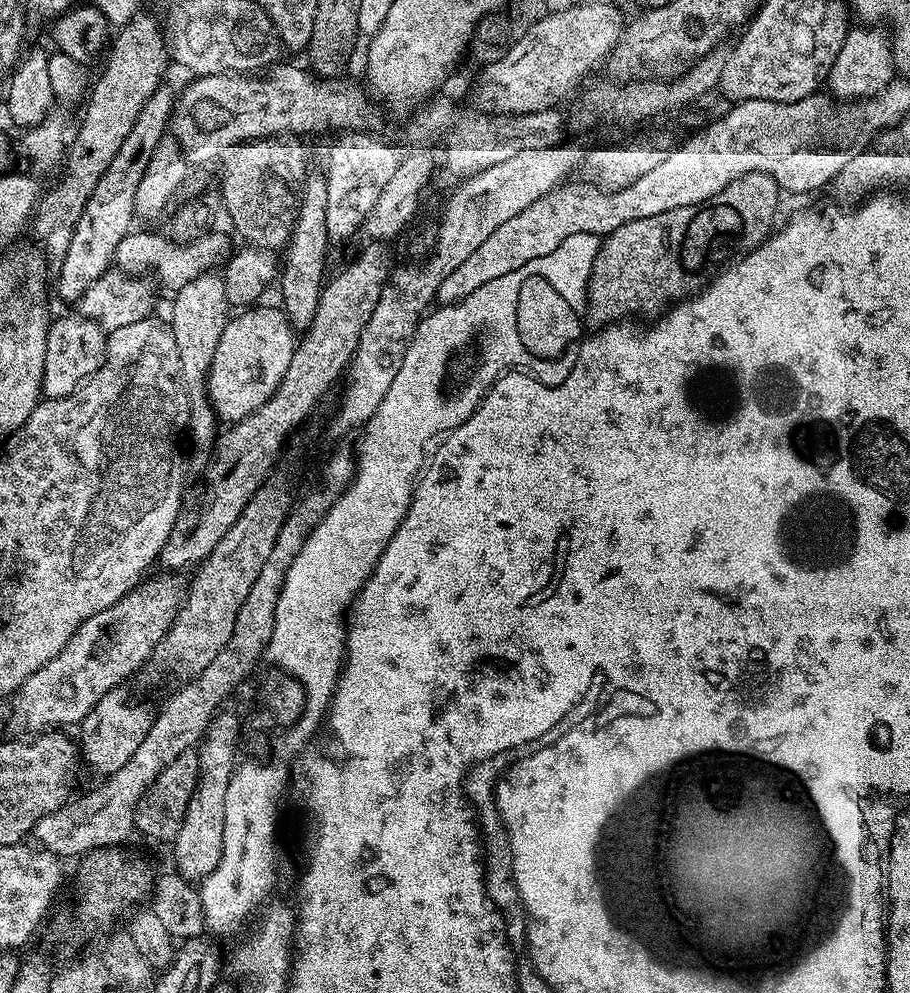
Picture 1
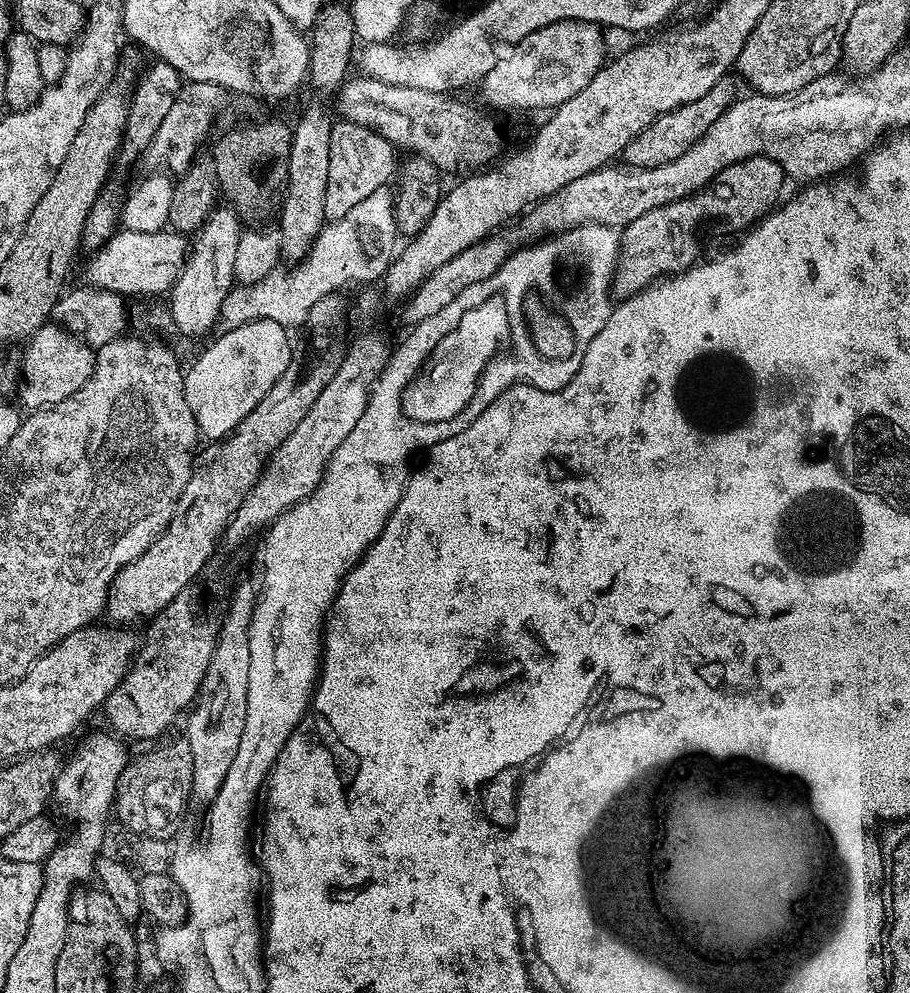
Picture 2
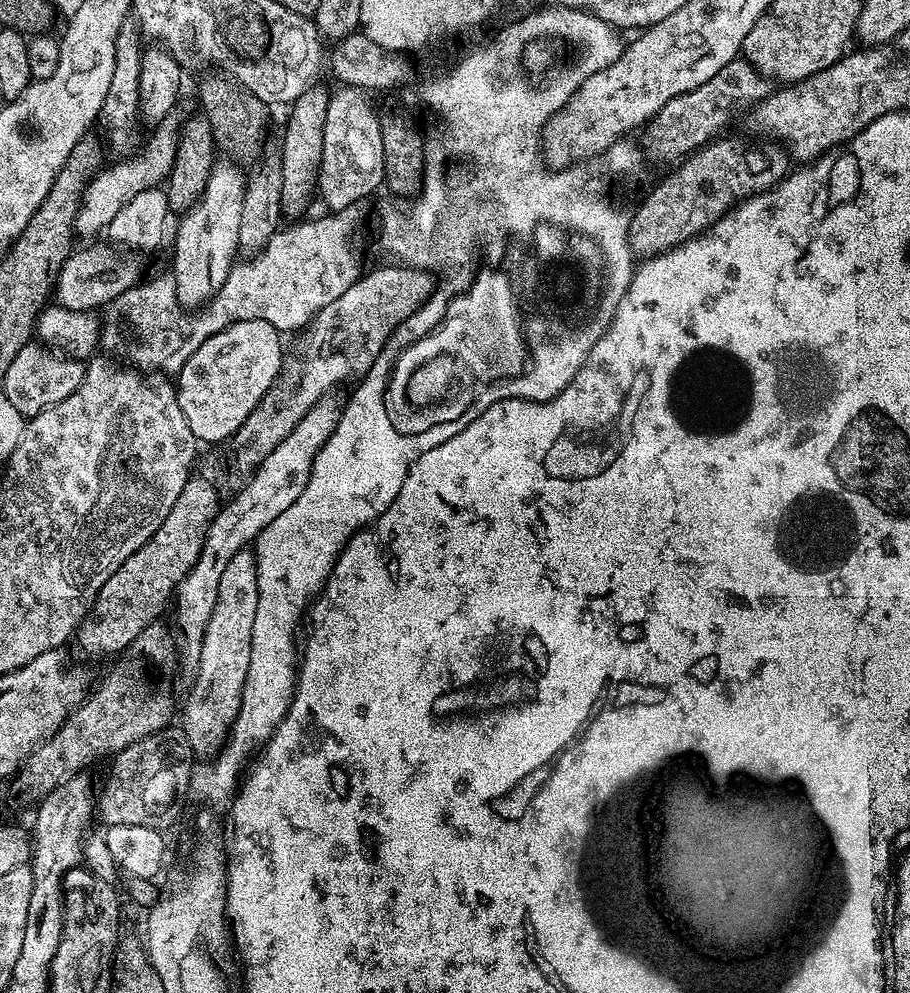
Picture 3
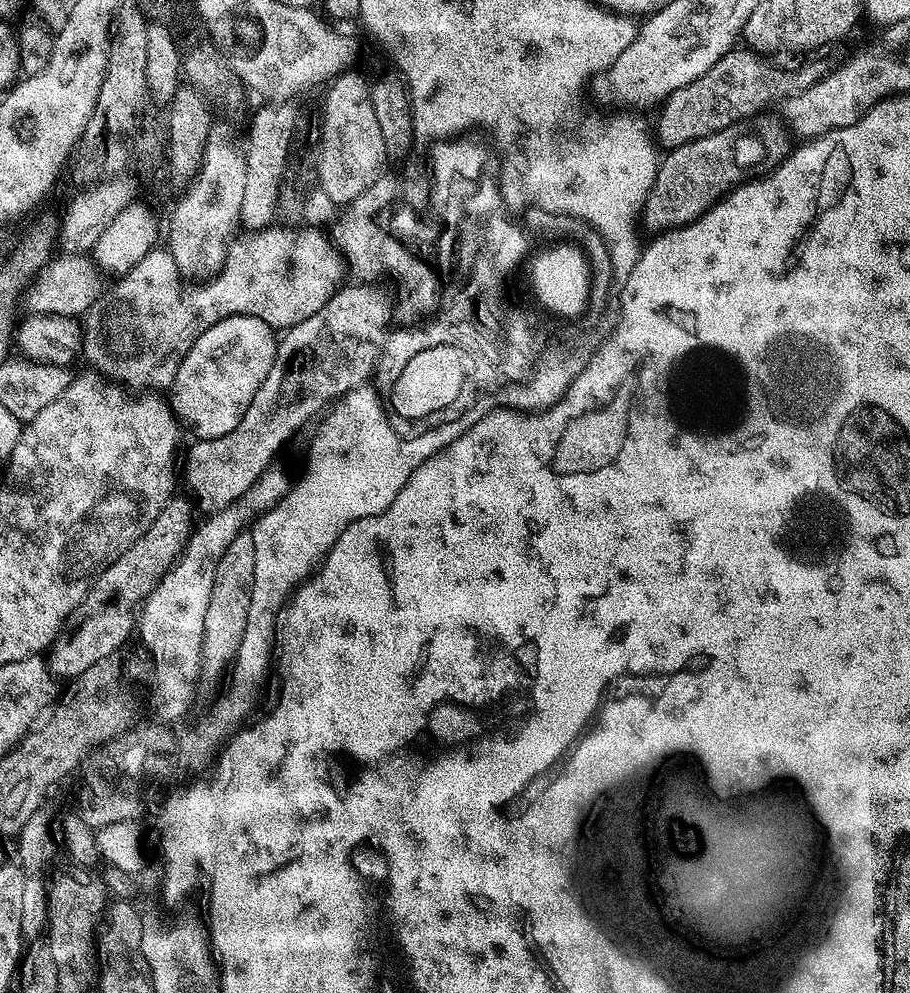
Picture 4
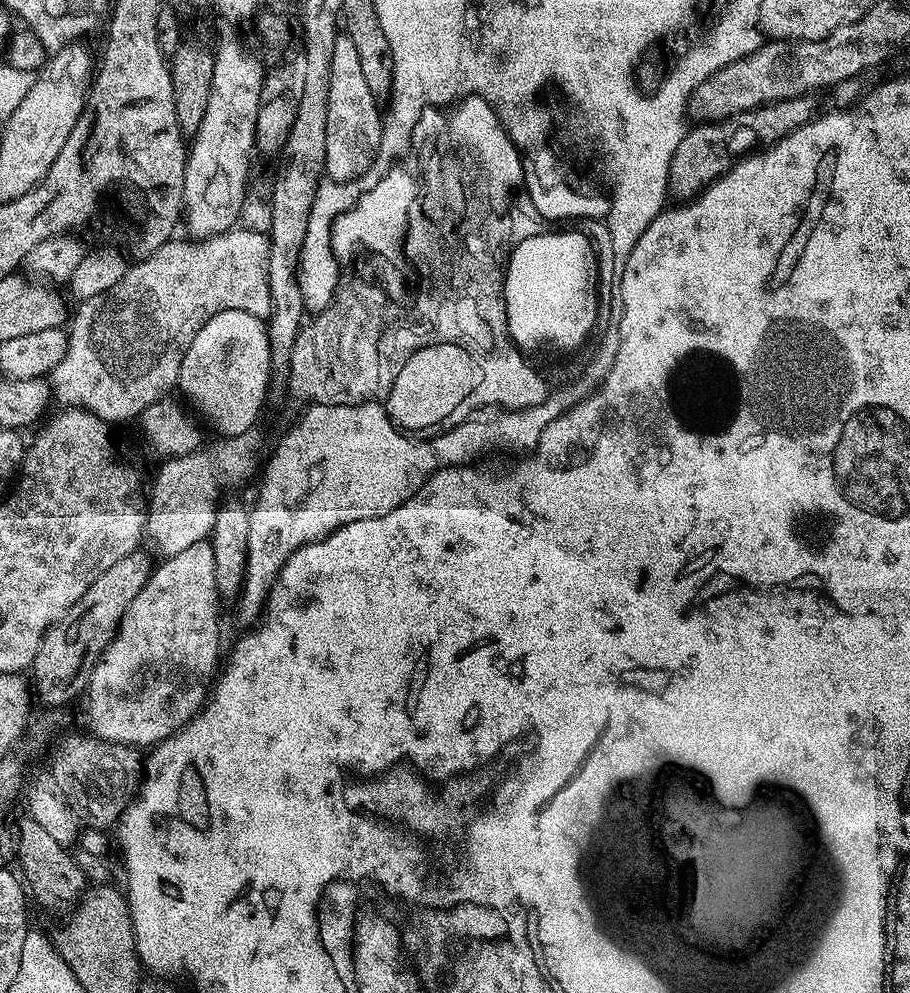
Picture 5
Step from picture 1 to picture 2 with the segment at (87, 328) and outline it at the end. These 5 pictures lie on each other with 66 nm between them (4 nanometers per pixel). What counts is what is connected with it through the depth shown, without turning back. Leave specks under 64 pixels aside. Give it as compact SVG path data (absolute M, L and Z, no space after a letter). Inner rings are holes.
M55 322L43 324L27 341L24 352L22 379L18 384L18 397L28 410L49 408L82 390L96 365L96 352L80 337L68 332Z

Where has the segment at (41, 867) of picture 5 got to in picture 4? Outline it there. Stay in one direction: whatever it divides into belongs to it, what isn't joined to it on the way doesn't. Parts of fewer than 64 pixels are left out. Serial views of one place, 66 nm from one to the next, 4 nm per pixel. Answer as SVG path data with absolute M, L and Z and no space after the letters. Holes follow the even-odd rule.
M69 866L60 868L56 873L51 873L47 881L48 886L48 926L46 929L47 943L52 947L52 955L61 965L80 964L88 955L94 952L94 939L98 930L98 918L103 917L106 905L110 900L110 893L104 887L101 877L87 867Z

